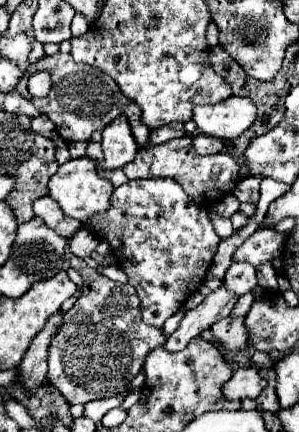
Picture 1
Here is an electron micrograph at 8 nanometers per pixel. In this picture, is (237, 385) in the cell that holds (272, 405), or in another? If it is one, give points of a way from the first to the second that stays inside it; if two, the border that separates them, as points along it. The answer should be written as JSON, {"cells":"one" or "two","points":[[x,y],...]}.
{"cells":"two","points":[[256,400],[267,386],[267,380],[261,377],[259,368]]}

